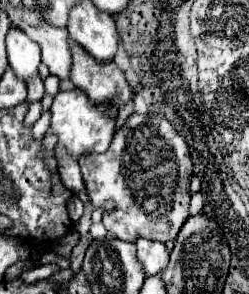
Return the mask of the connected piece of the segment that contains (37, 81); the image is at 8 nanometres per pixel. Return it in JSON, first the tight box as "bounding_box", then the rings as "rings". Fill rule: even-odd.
{"bounding_box":[27,75,45,103],"rings":[[[37,75],[37,77],[31,81],[31,85],[27,87],[27,103],[41,101],[43,95],[45,95],[45,93],[43,93],[43,81],[41,81],[41,77]]]}

